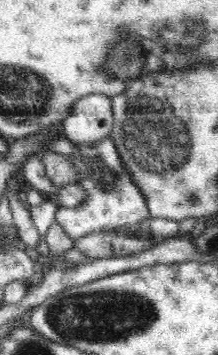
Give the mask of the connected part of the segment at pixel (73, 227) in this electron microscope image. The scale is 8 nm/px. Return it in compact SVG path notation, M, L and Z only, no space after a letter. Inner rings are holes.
M104 137L93 145L76 145L75 155L66 156L77 174L77 183L85 190L85 199L75 207L60 205L56 211L56 221L62 226L66 236L77 240L98 231L121 231L123 228L150 218L146 199L138 192L138 185L130 177L112 137Z

